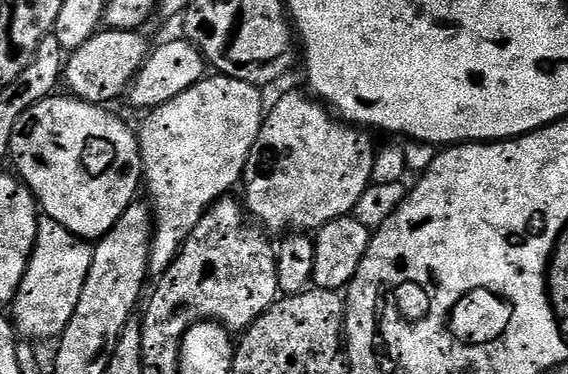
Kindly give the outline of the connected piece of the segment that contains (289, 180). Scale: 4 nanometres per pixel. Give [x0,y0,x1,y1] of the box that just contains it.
[242,93,376,235]

